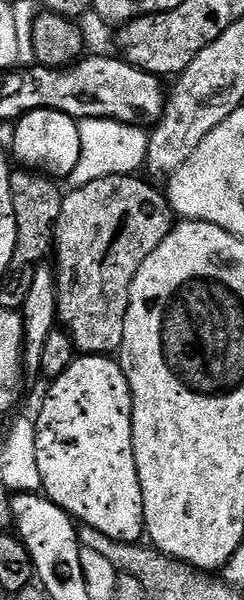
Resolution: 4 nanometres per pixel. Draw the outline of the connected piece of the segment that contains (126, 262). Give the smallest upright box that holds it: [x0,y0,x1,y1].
[54,174,174,356]

